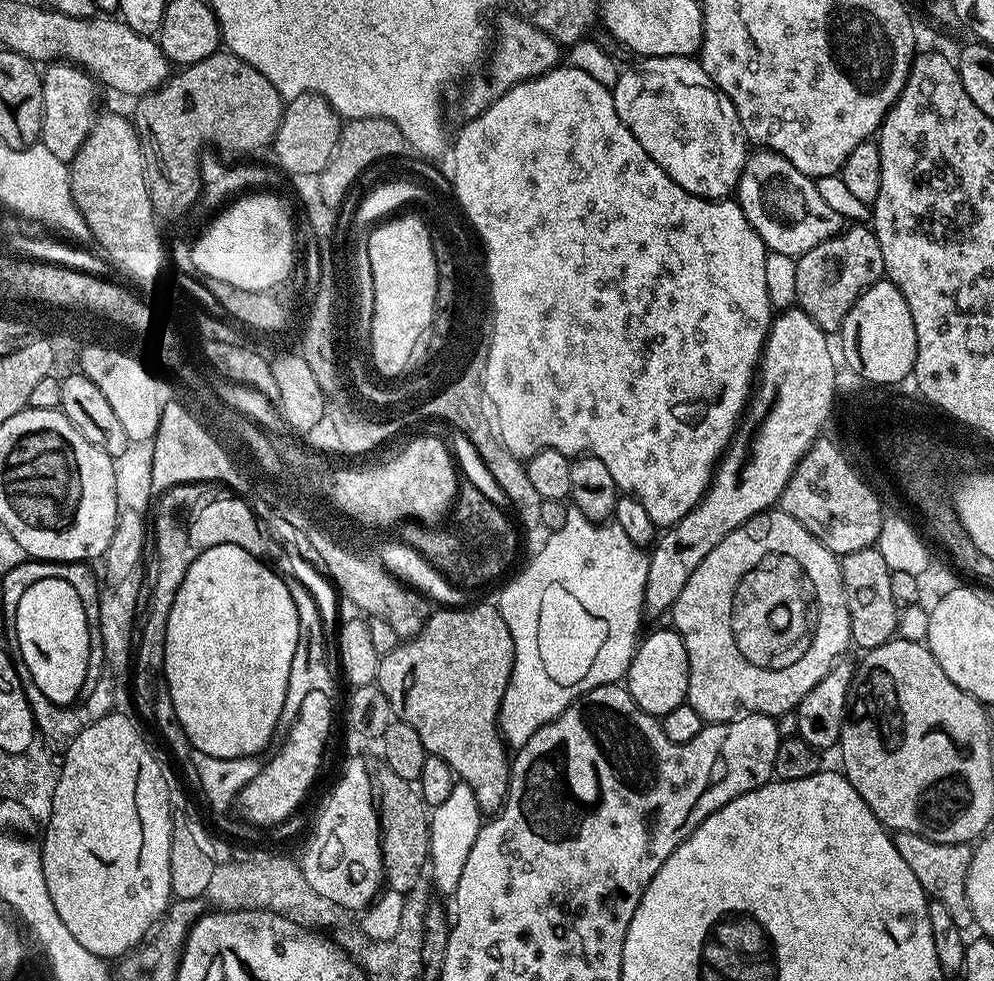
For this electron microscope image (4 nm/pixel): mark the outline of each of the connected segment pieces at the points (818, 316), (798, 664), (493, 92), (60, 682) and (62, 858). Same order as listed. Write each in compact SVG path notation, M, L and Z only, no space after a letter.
M855 227L854 232L845 231L830 237L795 261L795 303L825 334L839 333L849 310L870 286L885 279L882 250L876 241L876 233Z
M769 510L760 512L752 516L742 526L738 526L702 562L698 562L698 570L690 574L690 579L686 581L686 587L682 594L672 603L670 609L671 627L682 638L686 646L688 655L688 699L686 703L699 714L701 721L709 724L723 724L724 721L733 719L741 714L750 712L760 712L763 716L773 718L783 717L784 713L799 709L800 704L826 678L826 674L832 669L832 665L845 655L844 652L850 648L852 638L852 623L848 613L848 603L844 597L844 583L840 573L840 560L835 552L830 551L820 542L800 522L790 518L790 514L779 510Z
M515 14L504 16L500 20L500 33L496 36L496 49L492 52L492 61L488 64L484 76L476 76L468 84L468 93L464 96L465 117L471 118L487 110L493 100L499 99L514 86L531 82L557 67L561 63L562 45L541 28L535 28L528 20L521 20Z
M62 577L42 578L30 586L18 602L14 636L15 632L16 644L20 647L18 660L26 664L35 686L50 703L69 705L80 691L85 691L90 633L82 599L68 581Z
M113 710L107 716L86 725L67 746L69 748L64 756L64 765L60 764L58 768L59 776L57 788L54 790L53 810L42 828L44 844L39 845L42 870L46 874L46 890L50 890L50 902L54 902L54 910L58 910L58 918L66 922L66 930L70 930L70 934L74 934L74 938L78 938L78 942L82 942L82 946L90 950L90 954L101 958L109 958L108 956L124 958L145 943L149 933L163 921L168 913L168 905L174 900L170 886L172 811L168 801L168 783L164 777L164 768L156 761L155 754L148 749L148 744L144 741L143 734L136 729L135 722L130 717L123 716L120 710Z

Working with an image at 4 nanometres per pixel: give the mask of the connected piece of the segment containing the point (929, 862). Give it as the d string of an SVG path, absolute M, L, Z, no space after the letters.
M896 832L892 841L929 898L942 902L942 906L950 910L950 918L954 918L960 929L971 929L974 921L970 902L966 898L966 870L972 857L972 848L968 844L939 844L909 832Z

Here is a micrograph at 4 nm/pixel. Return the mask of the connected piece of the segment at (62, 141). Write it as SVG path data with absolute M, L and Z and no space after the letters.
M52 62L43 69L44 117L40 127L39 143L54 158L71 162L78 154L88 131L94 126L97 81L84 68L71 62Z

